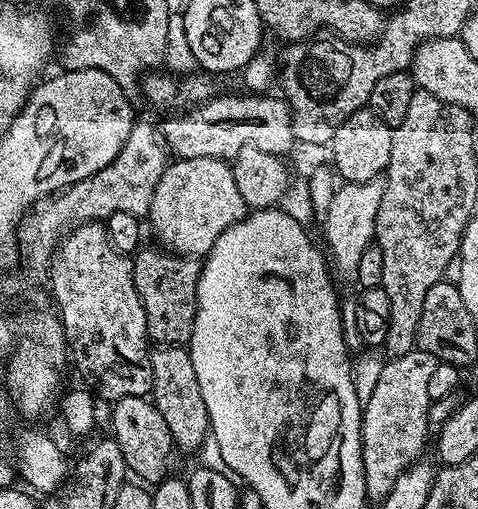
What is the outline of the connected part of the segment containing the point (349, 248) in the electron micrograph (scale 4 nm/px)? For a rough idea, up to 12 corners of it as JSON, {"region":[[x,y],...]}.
{"region":[[383,176],[335,190],[322,220],[331,268],[353,280],[376,236]]}

